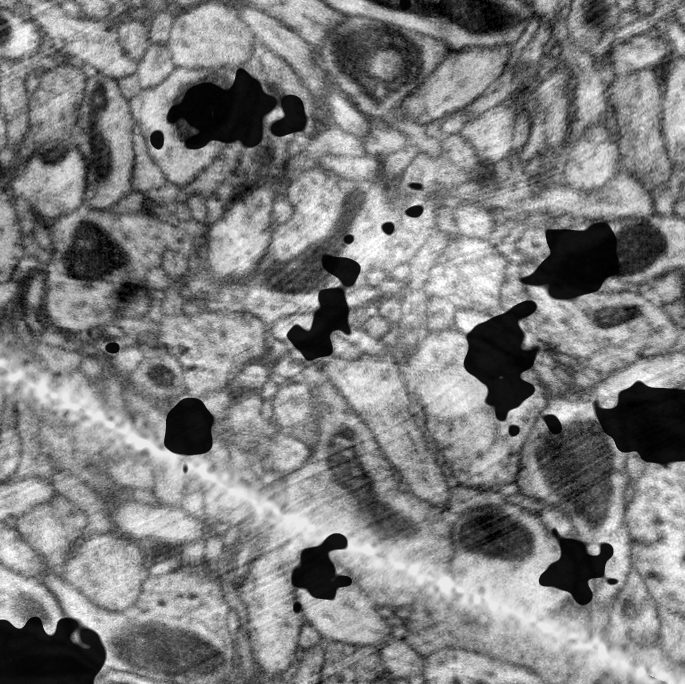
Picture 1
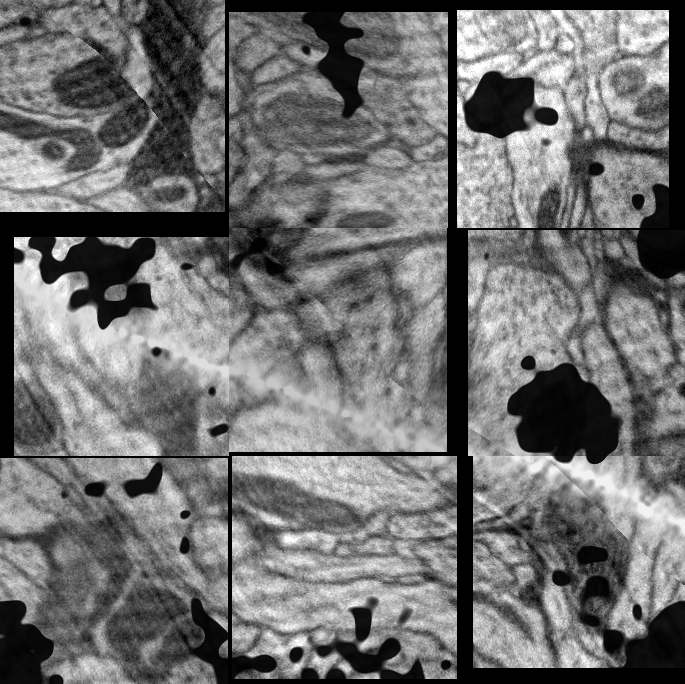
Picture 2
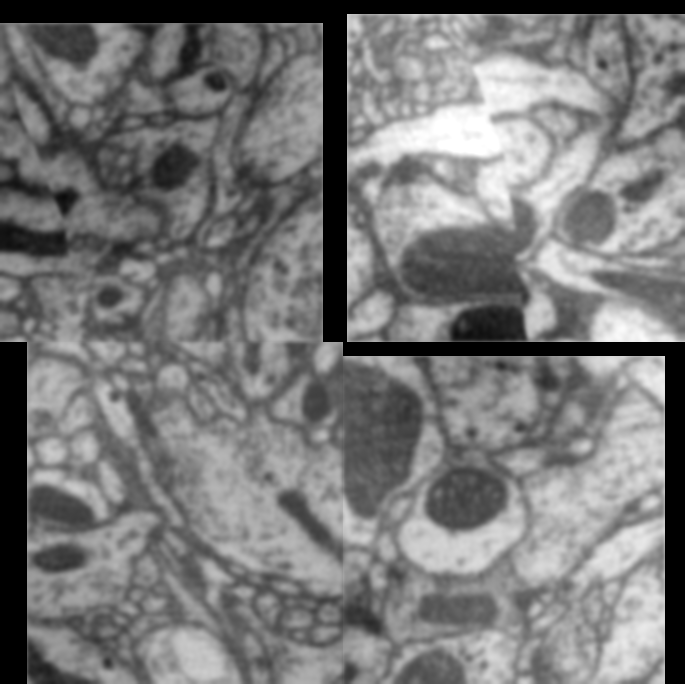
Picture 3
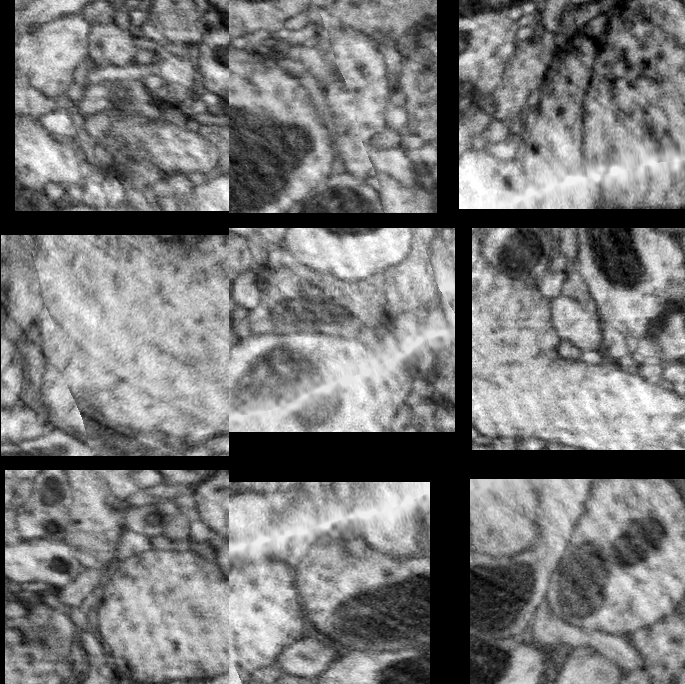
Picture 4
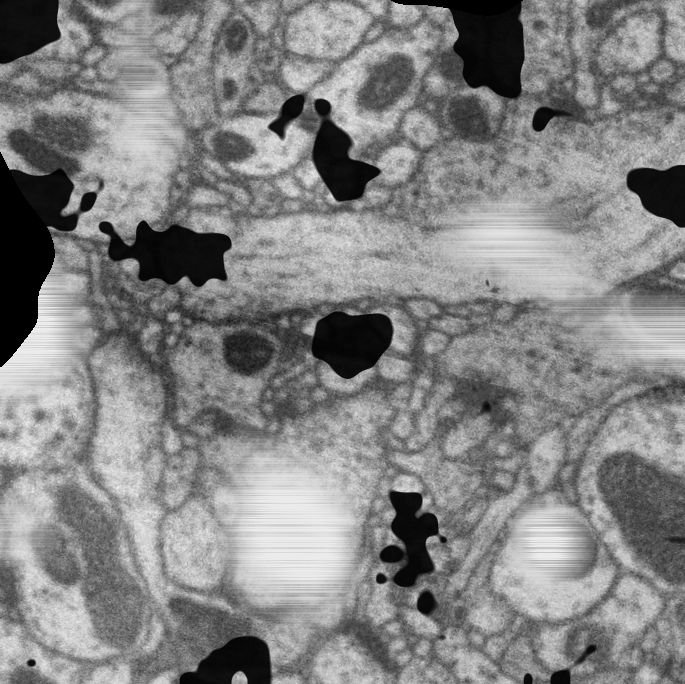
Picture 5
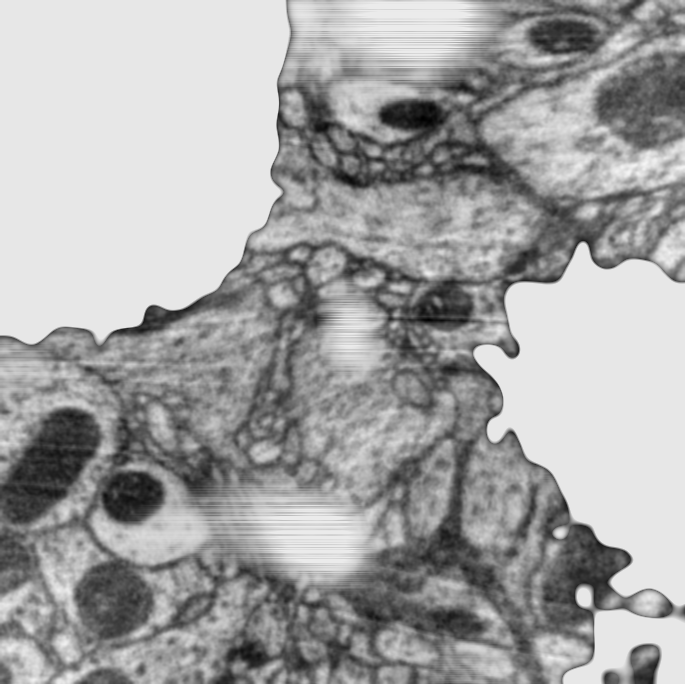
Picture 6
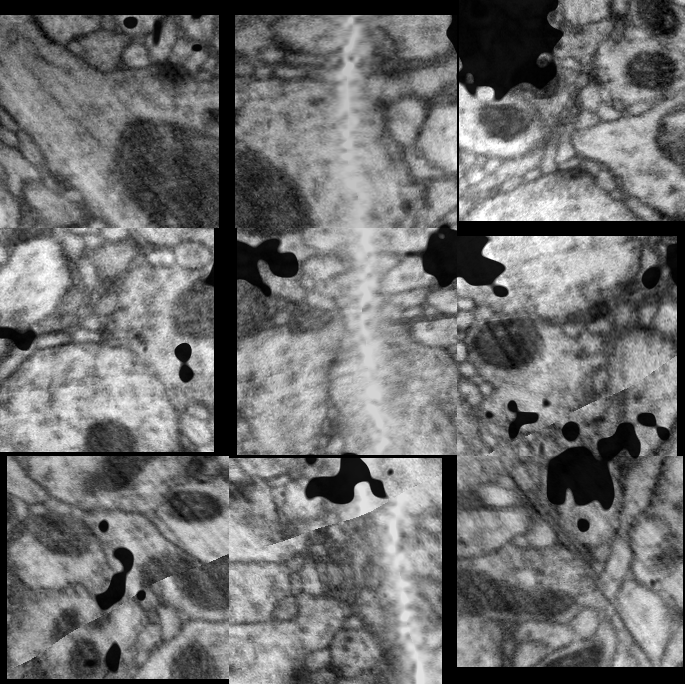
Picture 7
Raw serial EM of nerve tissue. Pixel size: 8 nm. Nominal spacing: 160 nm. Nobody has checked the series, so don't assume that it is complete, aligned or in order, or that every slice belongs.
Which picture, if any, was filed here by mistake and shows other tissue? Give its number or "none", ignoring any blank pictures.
2

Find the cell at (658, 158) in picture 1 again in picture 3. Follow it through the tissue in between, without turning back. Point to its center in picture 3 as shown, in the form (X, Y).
(50, 381)

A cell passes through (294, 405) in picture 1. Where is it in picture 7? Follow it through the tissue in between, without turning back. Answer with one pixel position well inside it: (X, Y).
(452, 329)

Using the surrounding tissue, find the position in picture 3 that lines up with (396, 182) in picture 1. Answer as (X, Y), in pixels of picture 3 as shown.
(255, 478)

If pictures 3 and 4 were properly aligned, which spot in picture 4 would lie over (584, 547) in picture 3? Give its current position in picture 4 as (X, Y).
(433, 246)

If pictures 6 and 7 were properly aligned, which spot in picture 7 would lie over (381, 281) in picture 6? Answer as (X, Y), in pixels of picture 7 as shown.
(450, 307)

